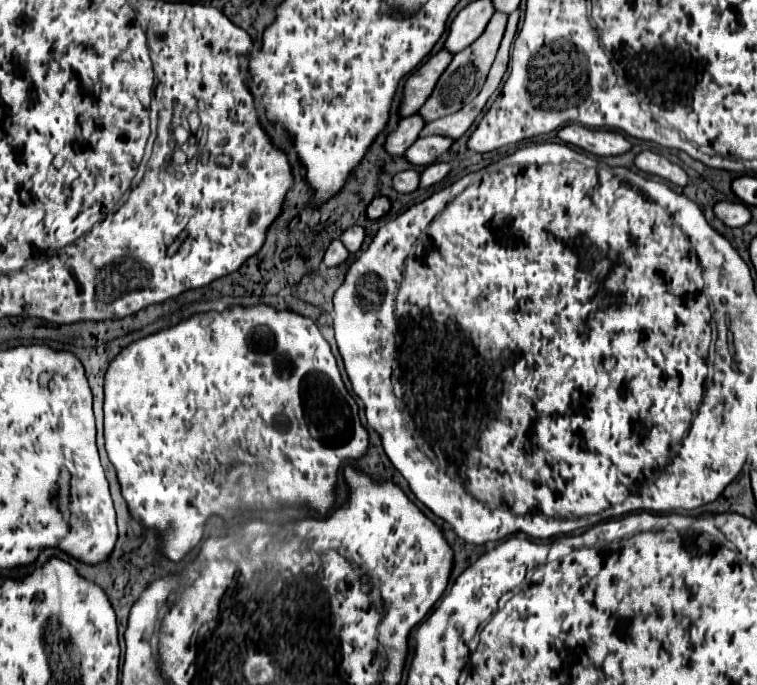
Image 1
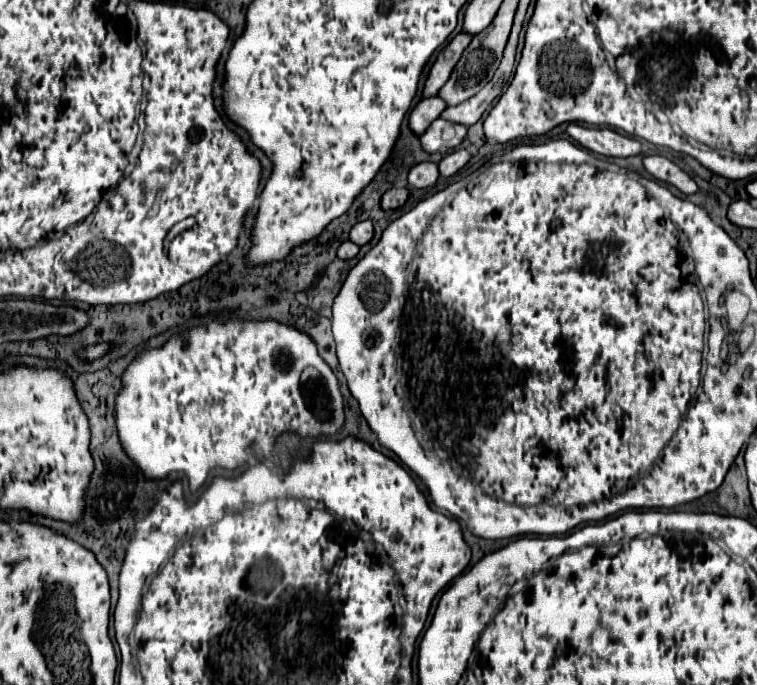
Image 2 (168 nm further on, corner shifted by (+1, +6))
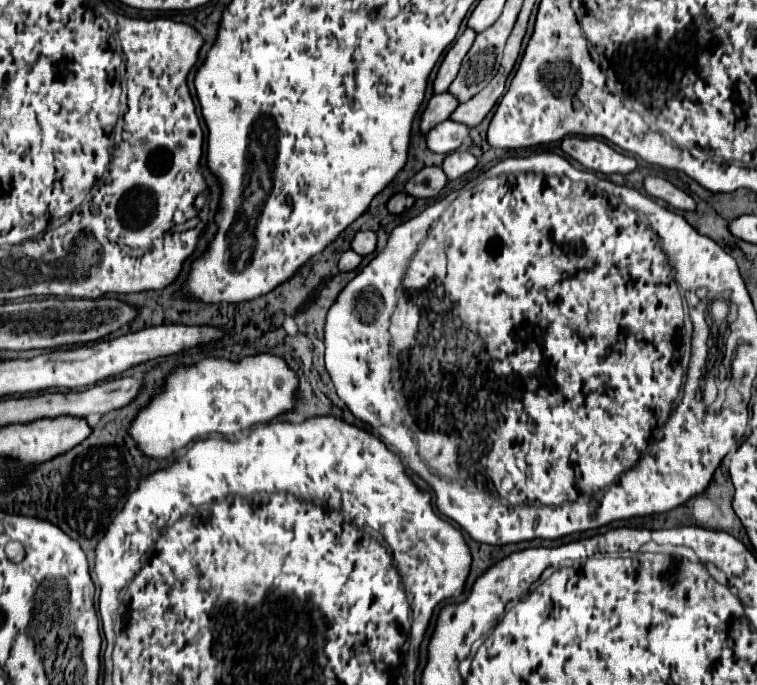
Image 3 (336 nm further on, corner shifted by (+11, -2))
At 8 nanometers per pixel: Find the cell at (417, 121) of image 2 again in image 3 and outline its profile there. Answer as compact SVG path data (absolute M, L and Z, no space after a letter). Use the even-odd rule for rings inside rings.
M451 92L435 94L421 116L421 132L427 134L433 126L437 126L439 122L445 122L457 106L459 106L459 100Z

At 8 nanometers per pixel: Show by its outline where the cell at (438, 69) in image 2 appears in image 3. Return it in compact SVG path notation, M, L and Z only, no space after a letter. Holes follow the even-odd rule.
M467 28L467 30L461 34L461 38L453 44L453 48L445 54L445 58L443 58L441 66L439 66L437 78L435 78L435 82L433 82L435 94L437 94L437 92L445 92L445 90L451 86L451 82L455 80L455 76L457 76L457 72L459 72L461 60L465 58L465 54L469 52L469 48L471 48L473 42L475 42L475 36L477 36L477 32L471 30L471 28Z

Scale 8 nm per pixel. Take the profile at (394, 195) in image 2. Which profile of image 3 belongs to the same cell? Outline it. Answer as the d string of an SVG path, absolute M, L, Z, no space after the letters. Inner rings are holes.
M399 192L399 194L391 196L391 200L387 202L387 208L389 208L391 214L401 214L401 212L405 212L407 208L411 208L413 204L415 204L415 198L413 198L413 196L409 196L409 194L405 194L405 192Z

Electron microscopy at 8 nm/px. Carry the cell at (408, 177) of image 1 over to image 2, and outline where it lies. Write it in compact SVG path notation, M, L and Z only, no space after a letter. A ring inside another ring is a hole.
M421 162L417 166L413 166L409 170L409 184L413 188L427 188L431 184L435 184L439 178L439 172L437 172L437 164L433 162Z

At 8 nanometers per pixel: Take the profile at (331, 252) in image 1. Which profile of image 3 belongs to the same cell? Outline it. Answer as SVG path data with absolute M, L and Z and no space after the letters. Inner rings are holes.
M347 250L347 252L341 256L341 260L339 260L339 270L341 270L341 272L351 272L351 270L355 270L355 268L361 264L361 260L363 260L363 256L359 256L359 254L353 252L353 250Z

